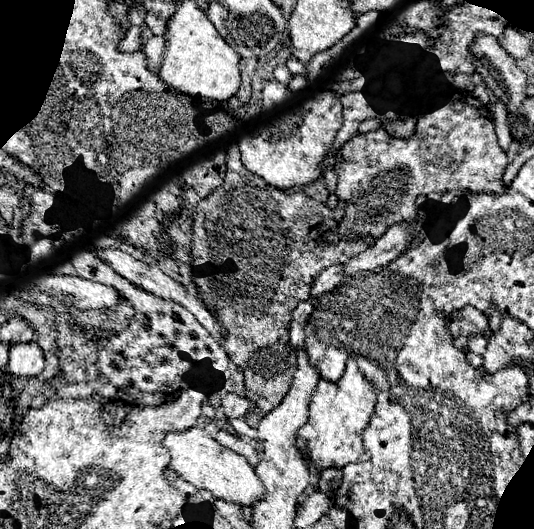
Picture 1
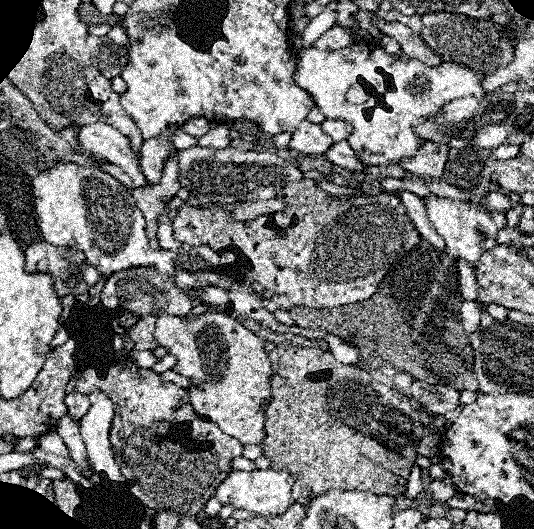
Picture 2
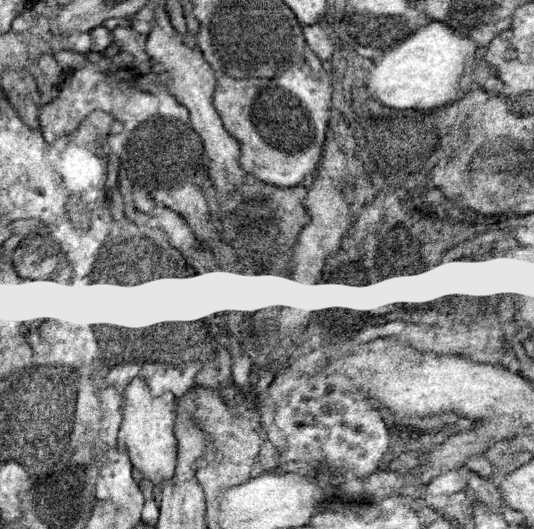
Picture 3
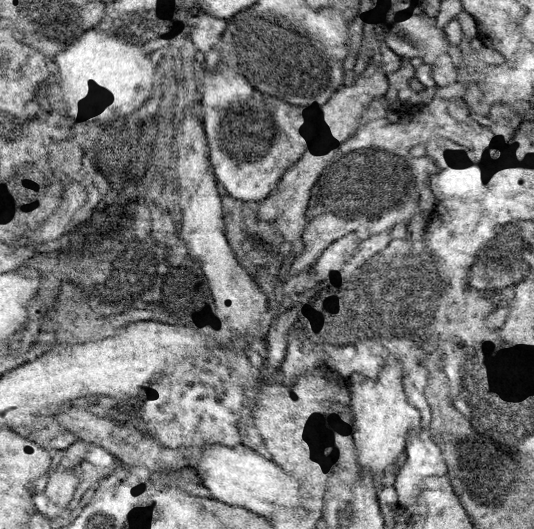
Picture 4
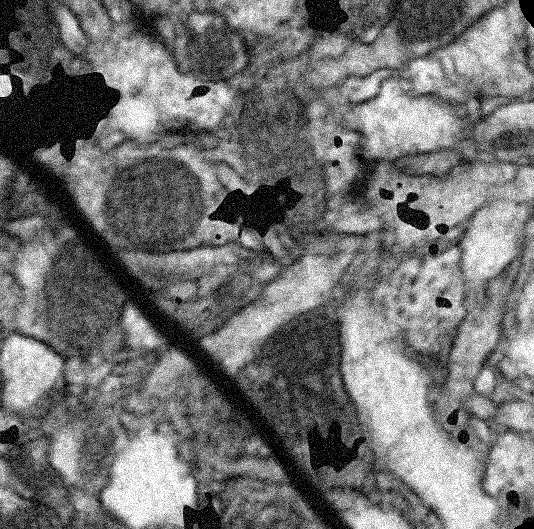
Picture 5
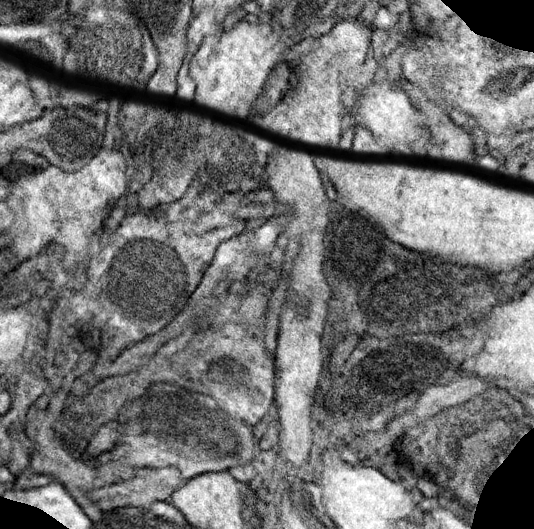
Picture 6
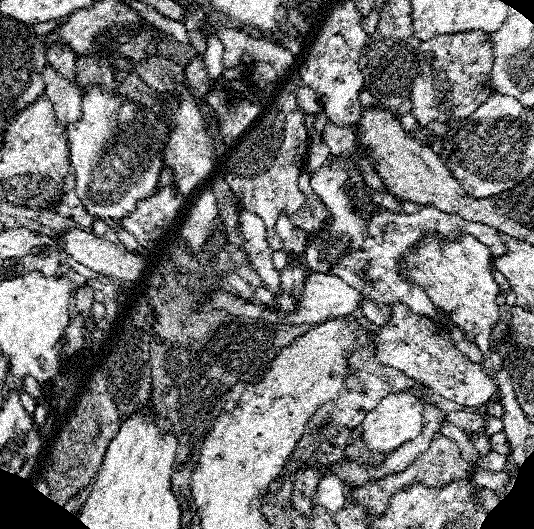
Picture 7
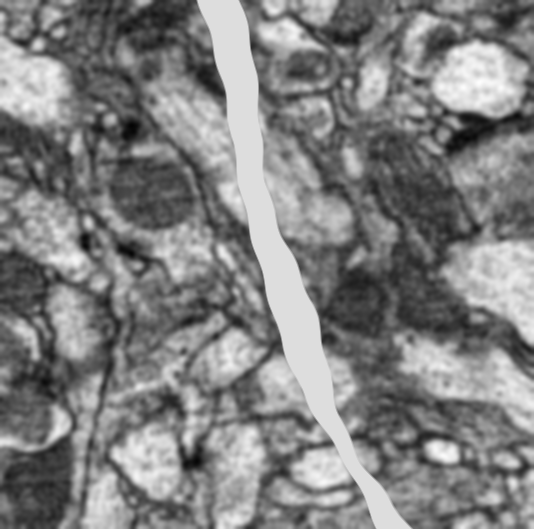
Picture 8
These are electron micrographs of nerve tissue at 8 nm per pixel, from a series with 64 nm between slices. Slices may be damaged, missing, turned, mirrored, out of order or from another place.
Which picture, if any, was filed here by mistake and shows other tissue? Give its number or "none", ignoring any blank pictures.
2

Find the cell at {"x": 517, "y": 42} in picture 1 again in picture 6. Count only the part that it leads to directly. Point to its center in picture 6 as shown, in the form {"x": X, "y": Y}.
{"x": 0, "y": 403}

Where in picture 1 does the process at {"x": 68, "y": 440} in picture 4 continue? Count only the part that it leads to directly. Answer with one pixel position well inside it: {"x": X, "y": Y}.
{"x": 19, "y": 329}

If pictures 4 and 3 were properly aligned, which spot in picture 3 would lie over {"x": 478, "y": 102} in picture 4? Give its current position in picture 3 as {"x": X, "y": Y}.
{"x": 45, "y": 75}

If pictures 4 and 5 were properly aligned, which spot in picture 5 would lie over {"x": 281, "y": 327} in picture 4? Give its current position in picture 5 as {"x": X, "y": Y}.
{"x": 316, "y": 244}

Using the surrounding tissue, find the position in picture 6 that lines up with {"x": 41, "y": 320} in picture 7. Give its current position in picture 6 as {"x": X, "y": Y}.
{"x": 374, "y": 493}

